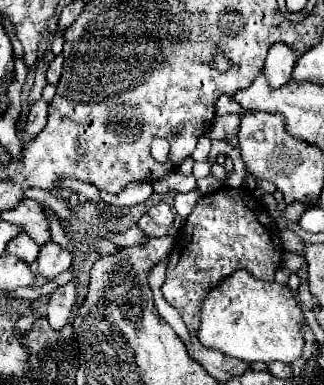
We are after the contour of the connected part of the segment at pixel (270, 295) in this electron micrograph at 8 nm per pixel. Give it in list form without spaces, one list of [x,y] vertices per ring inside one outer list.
[[[234,272],[216,288],[208,290],[200,310],[200,344],[220,350],[226,356],[244,362],[284,362],[292,364],[300,358],[304,338],[300,334],[302,308],[296,304],[288,286],[256,280],[250,272]]]

